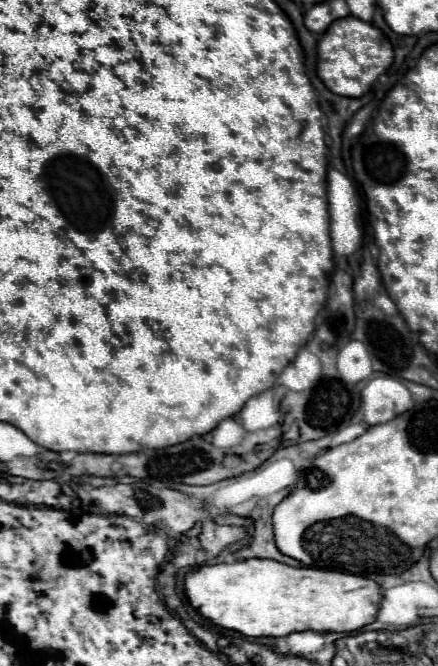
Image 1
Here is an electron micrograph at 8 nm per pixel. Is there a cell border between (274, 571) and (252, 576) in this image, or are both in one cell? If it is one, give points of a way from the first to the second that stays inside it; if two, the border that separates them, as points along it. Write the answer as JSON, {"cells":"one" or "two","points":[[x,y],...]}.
{"cells":"one","points":[[263,577]]}

